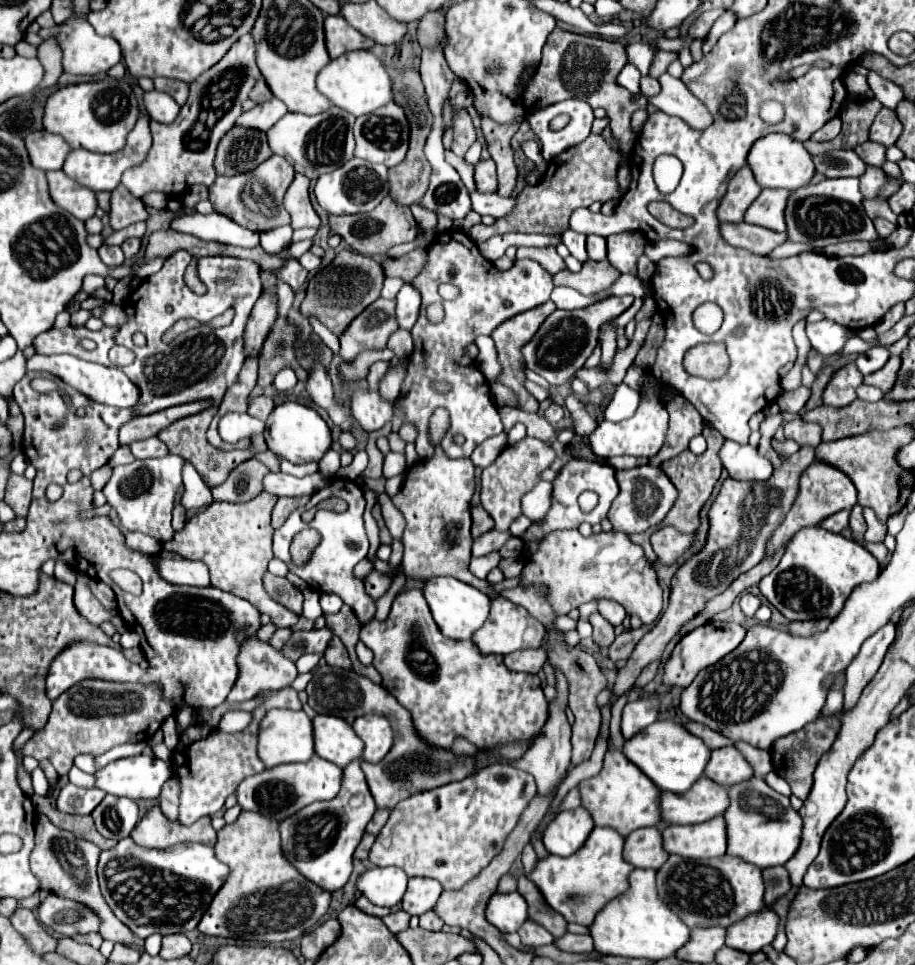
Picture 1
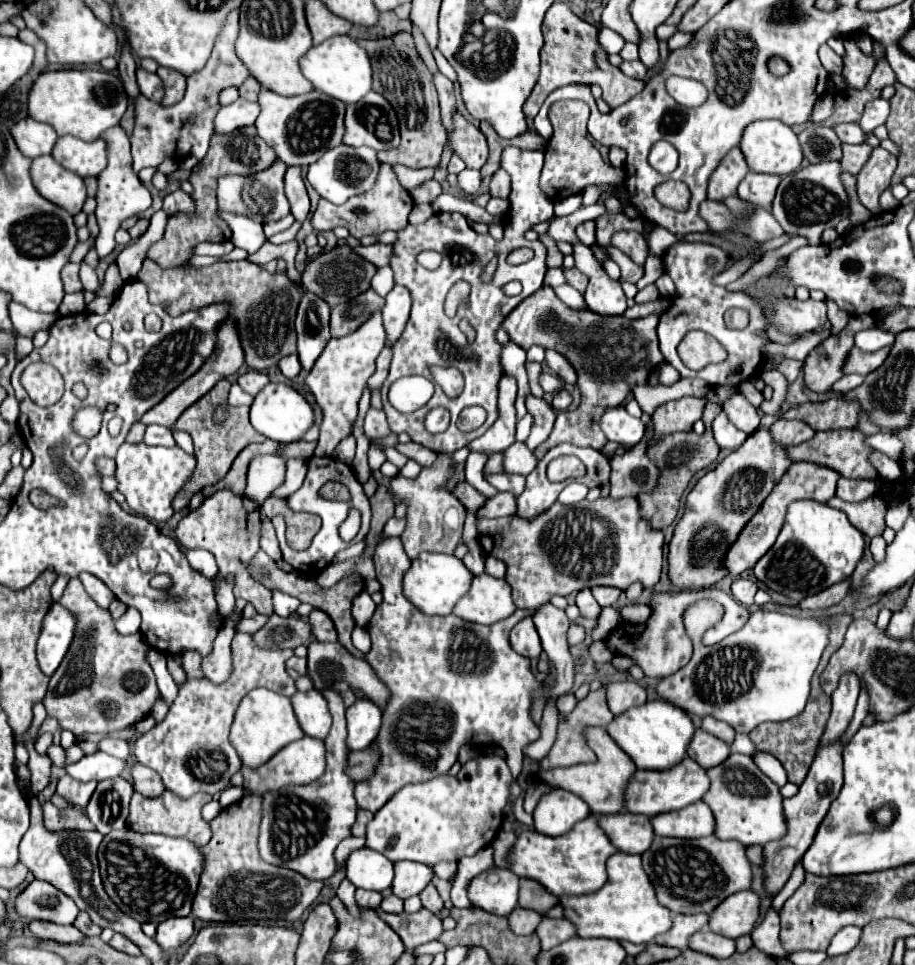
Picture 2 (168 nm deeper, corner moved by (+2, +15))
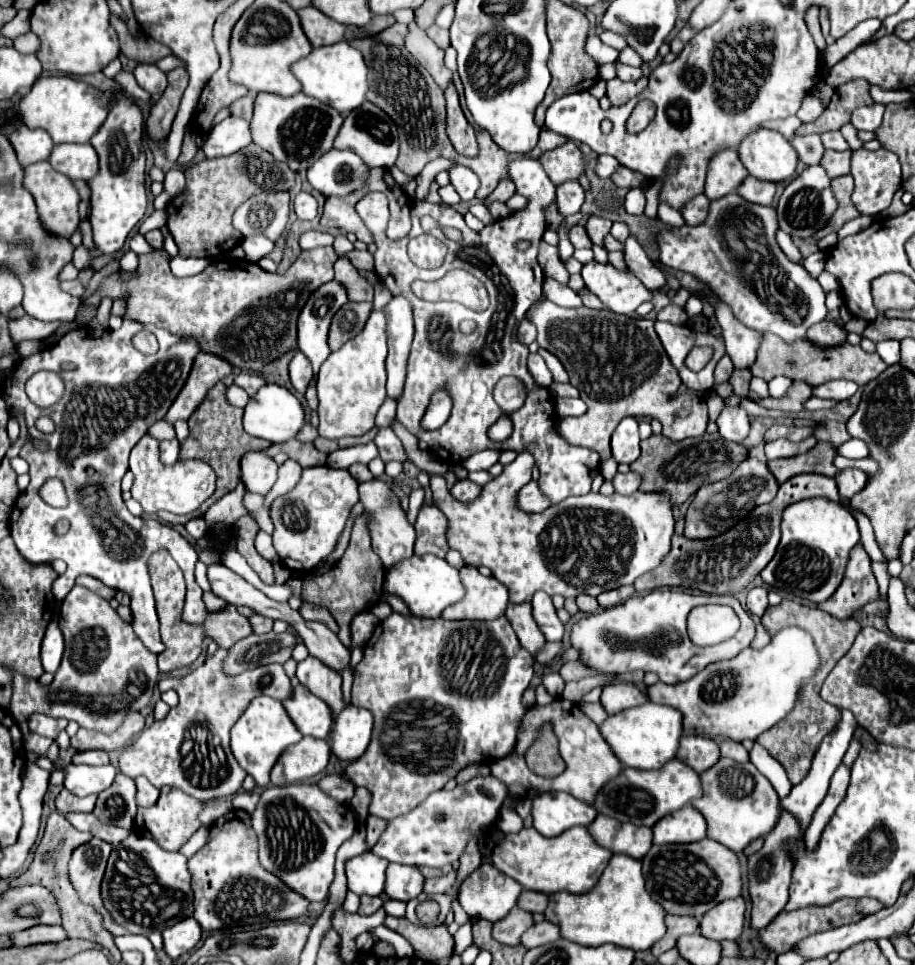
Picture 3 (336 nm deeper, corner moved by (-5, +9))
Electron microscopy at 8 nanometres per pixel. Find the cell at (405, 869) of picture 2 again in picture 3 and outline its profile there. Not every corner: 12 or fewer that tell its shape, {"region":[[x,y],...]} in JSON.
{"region":[[389,863],[385,893],[409,901],[423,891],[417,867]]}

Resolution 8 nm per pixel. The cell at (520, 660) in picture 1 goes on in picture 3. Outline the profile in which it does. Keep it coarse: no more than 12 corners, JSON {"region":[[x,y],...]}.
{"region":[[509,603],[505,617],[523,647],[535,655],[545,637],[529,603]]}

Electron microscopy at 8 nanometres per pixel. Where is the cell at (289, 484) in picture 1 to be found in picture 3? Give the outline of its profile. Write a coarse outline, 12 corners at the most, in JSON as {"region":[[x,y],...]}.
{"region":[[261,451],[241,457],[247,491],[265,495],[277,481],[277,463]]}

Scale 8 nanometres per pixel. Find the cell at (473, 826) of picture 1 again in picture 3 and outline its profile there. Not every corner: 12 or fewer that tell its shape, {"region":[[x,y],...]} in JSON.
{"region":[[491,775],[435,791],[391,819],[371,853],[451,865],[495,827],[505,785]]}

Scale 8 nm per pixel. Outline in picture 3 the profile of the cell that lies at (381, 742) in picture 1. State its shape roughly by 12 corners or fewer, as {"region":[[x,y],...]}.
{"region":[[347,705],[329,733],[331,751],[359,759],[371,739],[373,715]]}

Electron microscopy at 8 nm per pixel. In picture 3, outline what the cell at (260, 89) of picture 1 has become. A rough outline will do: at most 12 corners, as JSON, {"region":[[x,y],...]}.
{"region":[[255,95],[237,99],[229,107],[231,115],[249,119]]}

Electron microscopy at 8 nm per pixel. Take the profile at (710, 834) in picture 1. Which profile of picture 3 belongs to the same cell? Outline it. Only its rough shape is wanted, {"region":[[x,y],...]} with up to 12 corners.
{"region":[[687,805],[653,825],[653,843],[693,843],[707,823]]}

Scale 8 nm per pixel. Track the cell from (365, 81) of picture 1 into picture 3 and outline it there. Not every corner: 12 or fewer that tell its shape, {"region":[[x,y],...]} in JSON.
{"region":[[347,41],[291,65],[301,91],[339,113],[365,101],[367,65]]}

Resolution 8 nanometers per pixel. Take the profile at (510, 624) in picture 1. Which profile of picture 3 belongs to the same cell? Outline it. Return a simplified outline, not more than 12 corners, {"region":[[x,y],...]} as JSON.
{"region":[[473,567],[459,569],[465,597],[443,619],[497,619],[507,587]]}

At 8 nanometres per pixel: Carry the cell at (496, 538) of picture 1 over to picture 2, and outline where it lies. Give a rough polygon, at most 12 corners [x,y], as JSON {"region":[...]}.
{"region":[[498,493],[476,513],[476,521],[510,517],[516,497]]}

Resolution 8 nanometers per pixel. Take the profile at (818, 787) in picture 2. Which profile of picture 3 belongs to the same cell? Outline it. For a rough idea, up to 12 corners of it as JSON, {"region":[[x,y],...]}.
{"region":[[785,811],[747,859],[751,929],[787,905],[793,861],[783,841],[801,837]]}

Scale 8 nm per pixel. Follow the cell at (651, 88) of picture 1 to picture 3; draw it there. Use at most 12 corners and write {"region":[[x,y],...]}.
{"region":[[615,63],[621,81],[637,81],[643,73],[639,67]]}

